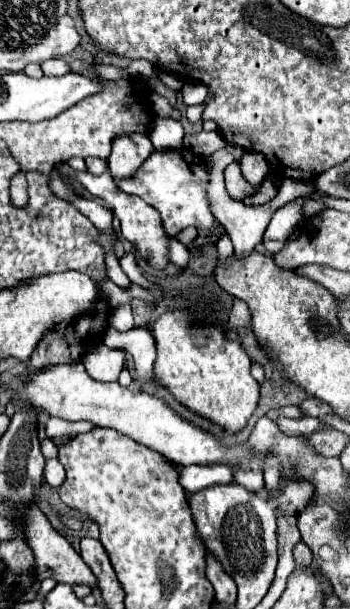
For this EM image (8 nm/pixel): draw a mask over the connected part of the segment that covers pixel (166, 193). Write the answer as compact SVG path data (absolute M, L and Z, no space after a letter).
M183 149L153 153L131 179L117 179L117 185L125 193L137 195L145 203L155 207L161 215L165 233L169 237L177 237L185 227L191 227L191 225L205 231L215 227L215 217L207 197L207 187L209 187L207 165L201 157L193 153L187 153Z

